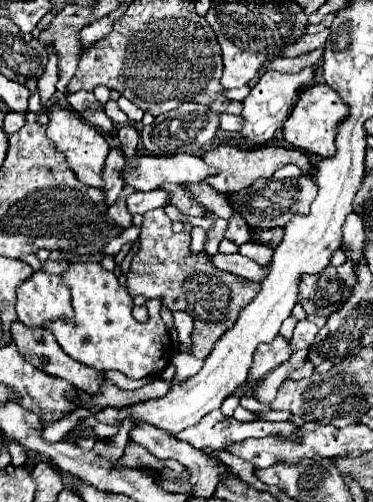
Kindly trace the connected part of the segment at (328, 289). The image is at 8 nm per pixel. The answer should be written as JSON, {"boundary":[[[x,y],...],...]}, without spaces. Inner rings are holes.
{"boundary":[[[333,265],[325,267],[319,275],[303,275],[299,283],[299,297],[297,301],[303,305],[307,313],[317,315],[331,315],[335,313],[343,301],[351,295],[351,287],[347,287],[339,277]],[[313,301],[335,301],[329,305],[315,305]]]}

